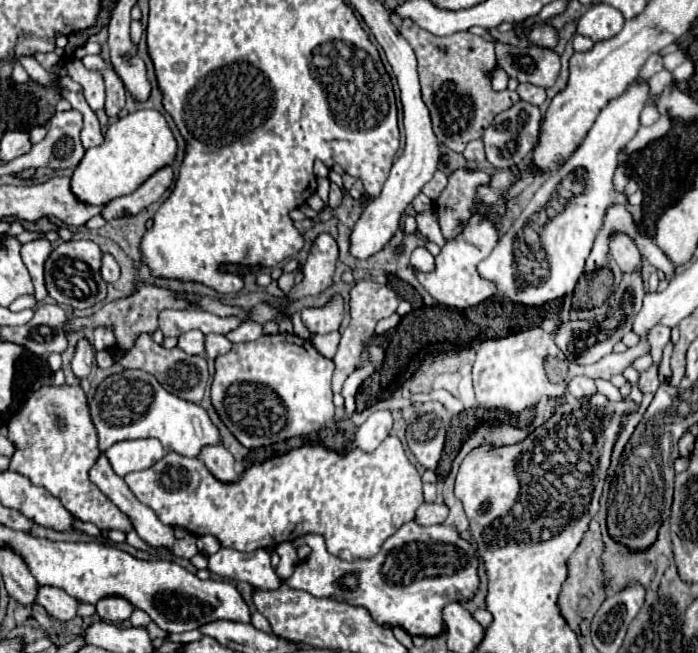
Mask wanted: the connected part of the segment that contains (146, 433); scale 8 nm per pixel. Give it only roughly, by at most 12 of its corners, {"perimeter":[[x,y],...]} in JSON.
{"perimeter":[[143,370],[99,384],[89,408],[99,448],[157,438],[197,458],[223,444],[201,404]]}

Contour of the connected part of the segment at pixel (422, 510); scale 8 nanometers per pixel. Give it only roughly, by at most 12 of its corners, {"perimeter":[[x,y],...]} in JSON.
{"perimeter":[[423,502],[415,522],[419,526],[443,524],[447,518],[445,504]]}

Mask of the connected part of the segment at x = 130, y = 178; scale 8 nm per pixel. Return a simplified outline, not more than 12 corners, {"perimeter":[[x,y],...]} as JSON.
{"perimeter":[[165,116],[117,118],[73,172],[73,194],[107,204],[171,166]]}

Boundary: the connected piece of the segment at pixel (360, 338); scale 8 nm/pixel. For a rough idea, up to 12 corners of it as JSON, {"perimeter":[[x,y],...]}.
{"perimeter":[[383,284],[351,288],[351,324],[335,354],[333,392],[355,370],[365,342],[399,298]]}

